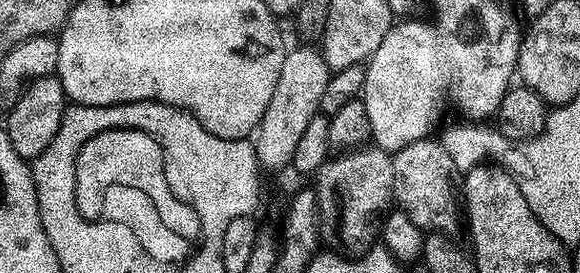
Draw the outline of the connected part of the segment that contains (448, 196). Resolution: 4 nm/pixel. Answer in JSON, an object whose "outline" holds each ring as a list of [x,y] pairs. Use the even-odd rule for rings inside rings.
{"outline":[[[427,138],[417,140],[401,150],[393,153],[394,162],[394,198],[393,203],[403,212],[414,225],[426,234],[457,237],[458,231],[464,228],[464,188],[460,183],[460,170],[448,154],[445,143],[441,139]]]}

